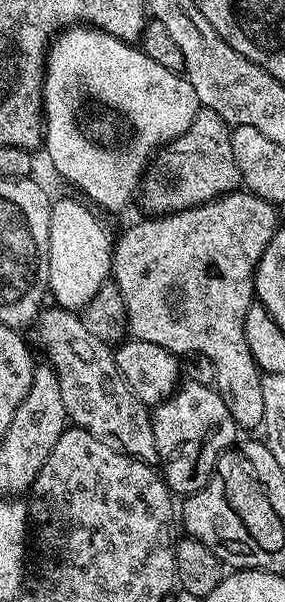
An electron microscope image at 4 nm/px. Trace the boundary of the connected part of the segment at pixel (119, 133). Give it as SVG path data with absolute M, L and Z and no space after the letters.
M77 24L65 29L51 43L50 46L50 90L52 86L52 132L50 142L46 152L52 157L52 164L57 175L61 174L64 178L69 178L74 185L86 193L92 194L96 198L112 206L119 202L124 202L132 194L132 177L140 170L140 162L144 162L148 157L155 155L161 148L167 147L176 139L183 137L184 134L192 130L202 107L200 98L196 94L196 89L188 81L183 73L175 74L173 67L161 61L159 57L148 54L139 45L131 42L123 42L121 38L116 38L113 34L107 34L104 30L97 30L94 26Z

